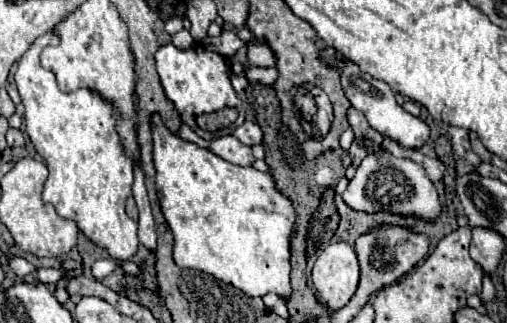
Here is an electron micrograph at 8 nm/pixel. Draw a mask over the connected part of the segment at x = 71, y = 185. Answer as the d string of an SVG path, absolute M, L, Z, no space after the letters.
M50 30L42 36L38 36L28 52L18 60L18 70L16 70L16 84L18 92L24 104L24 122L26 122L26 134L30 142L34 144L36 152L44 158L50 176L44 184L44 202L50 202L56 212L62 218L74 220L78 228L98 246L106 248L112 258L118 260L128 260L134 256L138 250L138 238L136 238L136 222L126 216L124 204L128 196L132 196L132 160L124 152L124 144L120 142L120 136L116 134L116 122L118 122L118 112L116 104L108 102L100 92L80 88L74 92L62 92L56 84L56 74L52 70L40 66L40 54L46 46L54 46L60 42L60 36L56 30Z

